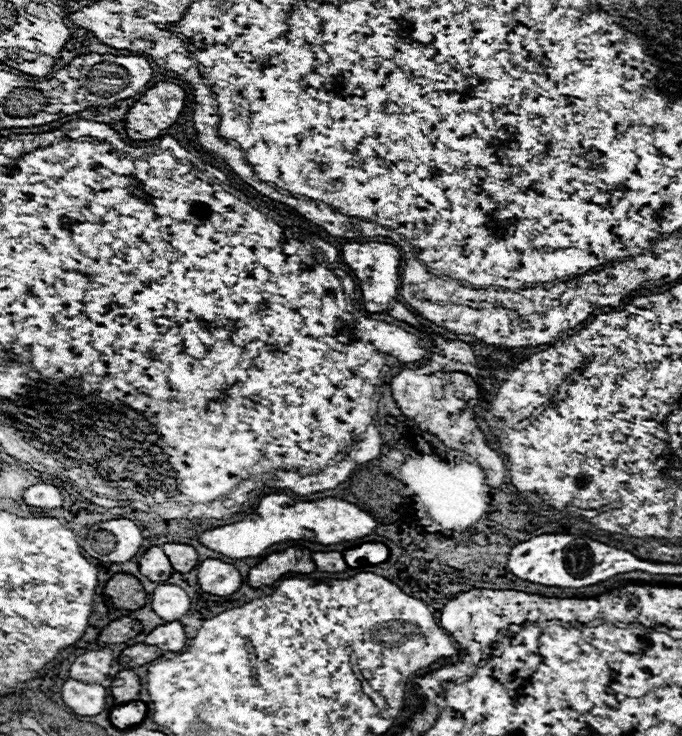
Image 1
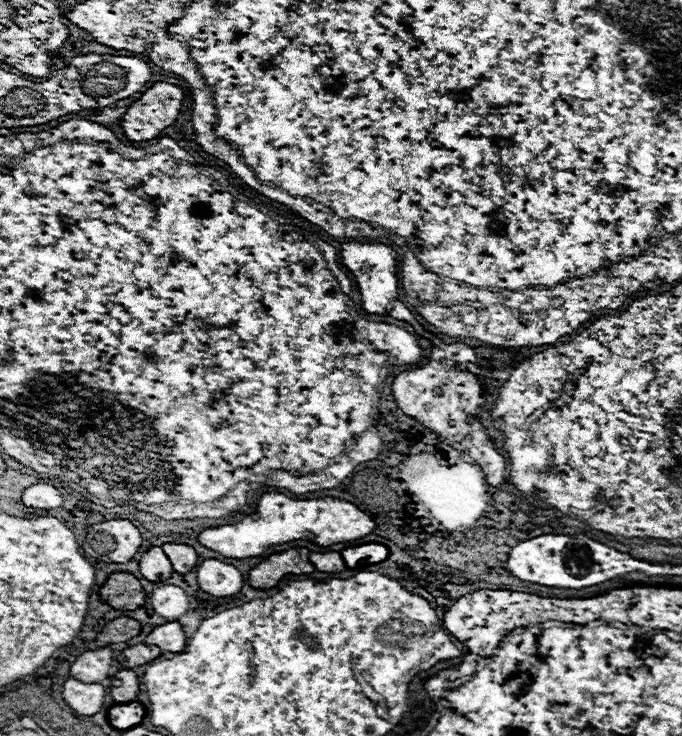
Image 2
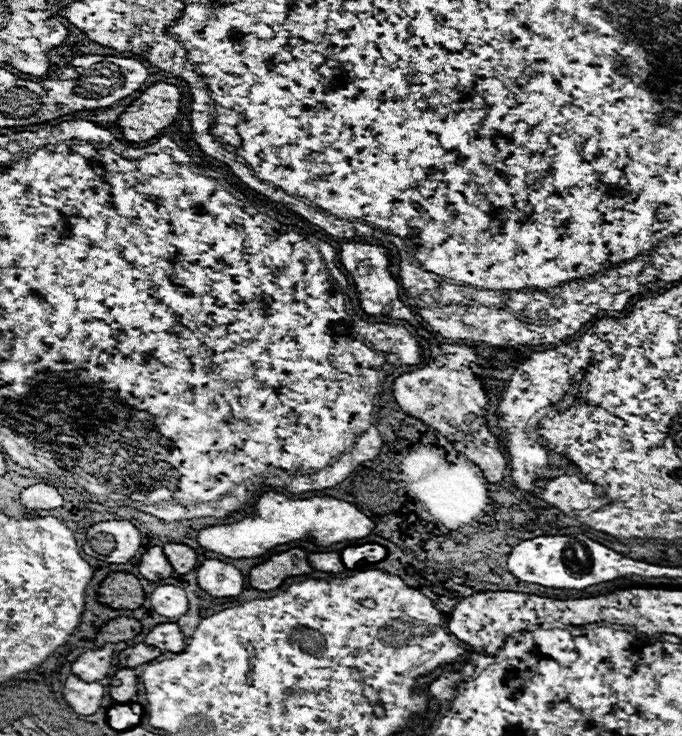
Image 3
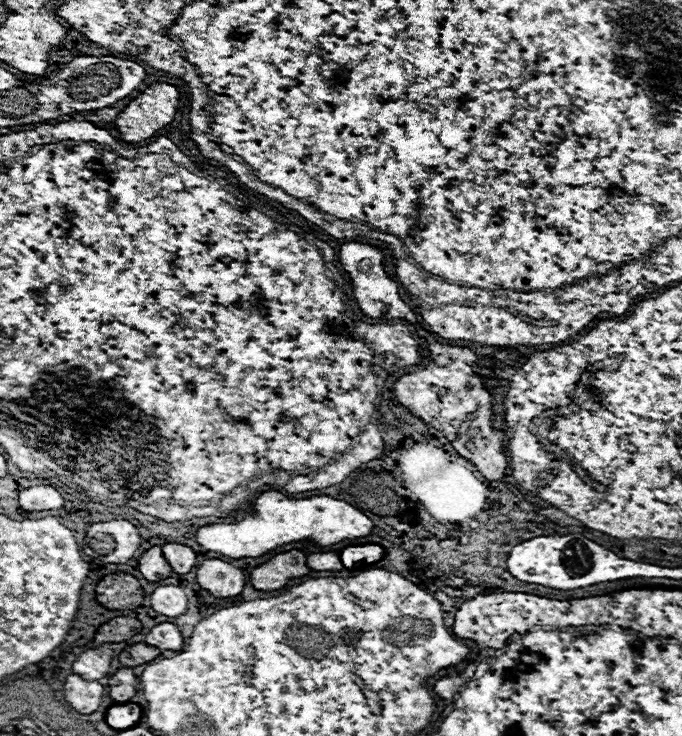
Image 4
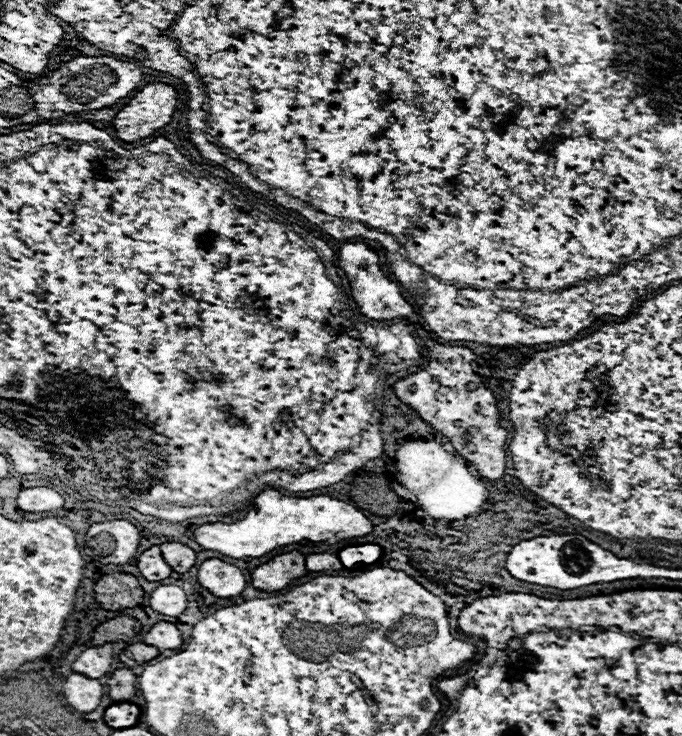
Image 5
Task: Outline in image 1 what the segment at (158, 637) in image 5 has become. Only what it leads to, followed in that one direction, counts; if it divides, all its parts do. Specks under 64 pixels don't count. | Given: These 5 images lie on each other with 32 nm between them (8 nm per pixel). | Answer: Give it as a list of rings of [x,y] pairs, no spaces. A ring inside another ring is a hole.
[[[180,620],[172,622],[172,624],[156,626],[156,628],[146,636],[146,644],[158,646],[162,652],[180,652],[180,650],[186,646],[184,626],[180,624]]]

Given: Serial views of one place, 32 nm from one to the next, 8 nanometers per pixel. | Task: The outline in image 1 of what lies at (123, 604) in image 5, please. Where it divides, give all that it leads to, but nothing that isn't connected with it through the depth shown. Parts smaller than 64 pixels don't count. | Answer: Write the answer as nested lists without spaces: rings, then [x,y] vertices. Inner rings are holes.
[[[114,574],[108,580],[104,594],[118,610],[138,610],[146,604],[146,592],[140,580],[130,574]]]

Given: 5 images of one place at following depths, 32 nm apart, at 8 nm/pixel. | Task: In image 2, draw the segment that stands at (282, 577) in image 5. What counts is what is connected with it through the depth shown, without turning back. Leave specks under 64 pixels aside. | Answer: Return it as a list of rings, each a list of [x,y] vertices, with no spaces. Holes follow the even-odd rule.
[[[290,548],[280,554],[268,556],[264,562],[254,566],[248,574],[252,588],[274,588],[288,574],[310,574],[314,564],[310,562],[308,548]]]

